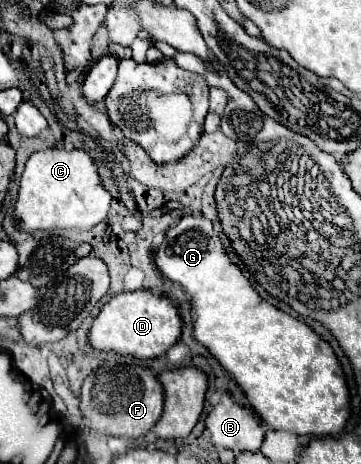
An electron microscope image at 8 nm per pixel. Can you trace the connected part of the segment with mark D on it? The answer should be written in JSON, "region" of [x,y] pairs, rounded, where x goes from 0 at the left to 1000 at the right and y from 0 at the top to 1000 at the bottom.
{"region":[[[410,625],[349,629],[316,638],[283,659],[244,716],[244,741],[271,759],[321,759],[338,767],[355,763],[388,776],[416,776],[443,772],[488,741],[499,707],[504,690],[471,642],[432,638]]]}

